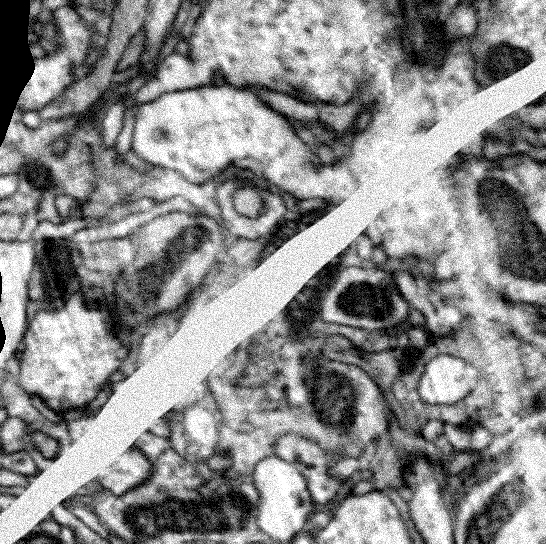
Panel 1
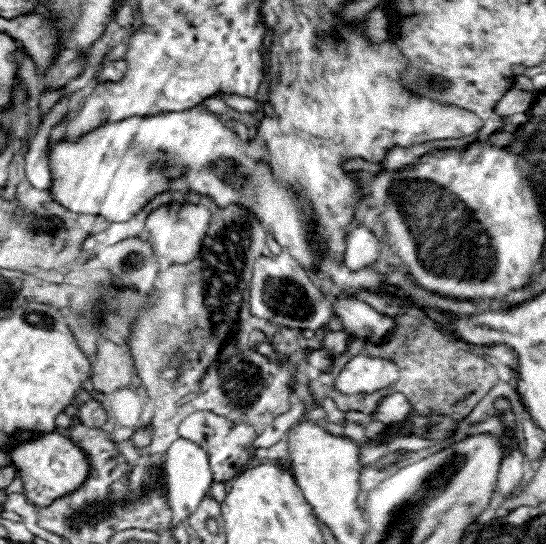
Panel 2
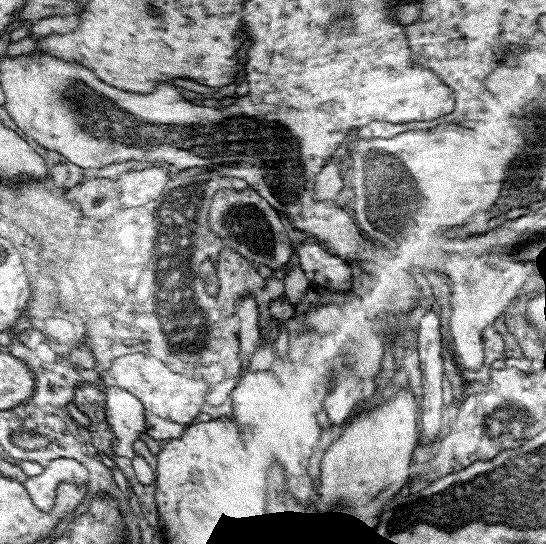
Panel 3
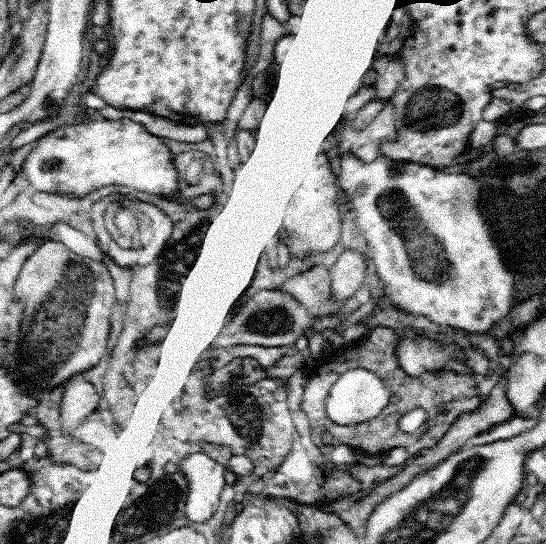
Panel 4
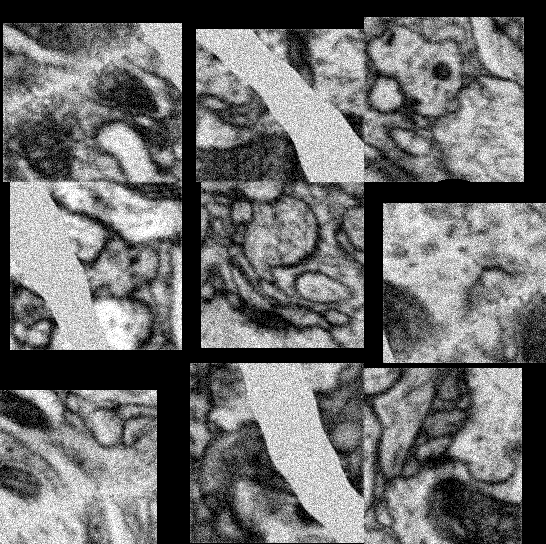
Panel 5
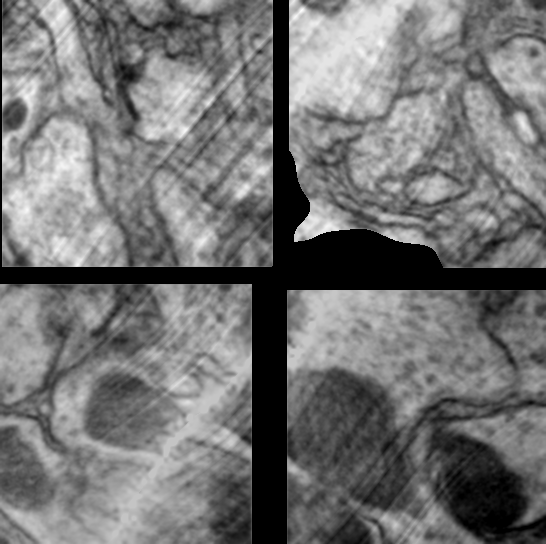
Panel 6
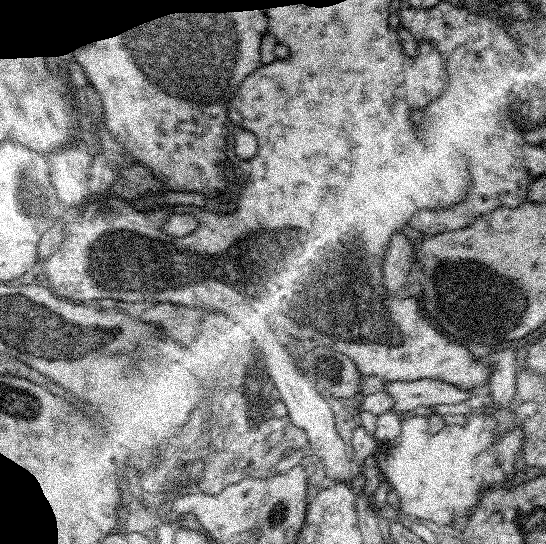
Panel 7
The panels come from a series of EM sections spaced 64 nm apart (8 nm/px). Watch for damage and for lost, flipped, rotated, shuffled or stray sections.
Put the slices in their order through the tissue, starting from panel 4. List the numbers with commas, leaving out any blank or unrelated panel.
4, 1, 2, 3, 5, 6, 7

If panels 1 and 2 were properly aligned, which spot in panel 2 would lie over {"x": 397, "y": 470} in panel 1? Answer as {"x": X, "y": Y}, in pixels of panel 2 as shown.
{"x": 293, "y": 454}

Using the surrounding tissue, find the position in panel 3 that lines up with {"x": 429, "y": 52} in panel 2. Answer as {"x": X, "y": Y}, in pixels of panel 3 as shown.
{"x": 425, "y": 31}

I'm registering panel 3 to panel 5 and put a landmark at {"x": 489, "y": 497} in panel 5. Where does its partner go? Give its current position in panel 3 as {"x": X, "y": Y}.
{"x": 128, "y": 107}

